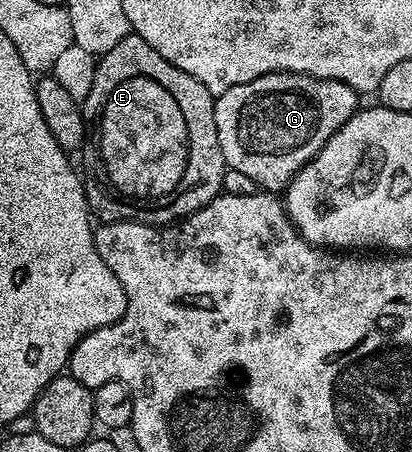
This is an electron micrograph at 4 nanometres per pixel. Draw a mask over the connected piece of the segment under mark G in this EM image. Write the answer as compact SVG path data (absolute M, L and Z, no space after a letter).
M273 71L264 77L256 77L256 81L232 85L232 89L217 96L214 101L216 133L226 166L240 169L240 173L252 177L252 181L256 181L263 192L281 192L289 187L295 173L315 159L323 145L359 110L358 99L359 92L347 83L311 75L293 75L291 71Z

